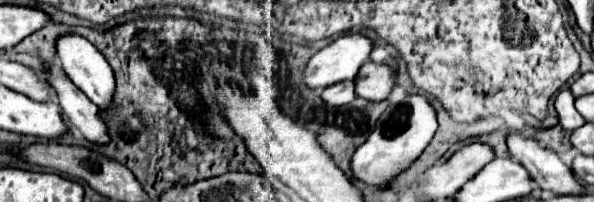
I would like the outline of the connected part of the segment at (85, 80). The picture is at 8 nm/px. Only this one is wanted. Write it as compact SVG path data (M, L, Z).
M64 35L56 41L56 51L58 51L58 61L62 65L62 69L66 71L66 75L70 77L70 81L94 103L98 105L98 109L108 111L114 109L114 93L116 93L116 79L112 73L112 67L108 65L108 61L104 59L104 55L90 45L88 39L78 37L78 35Z

